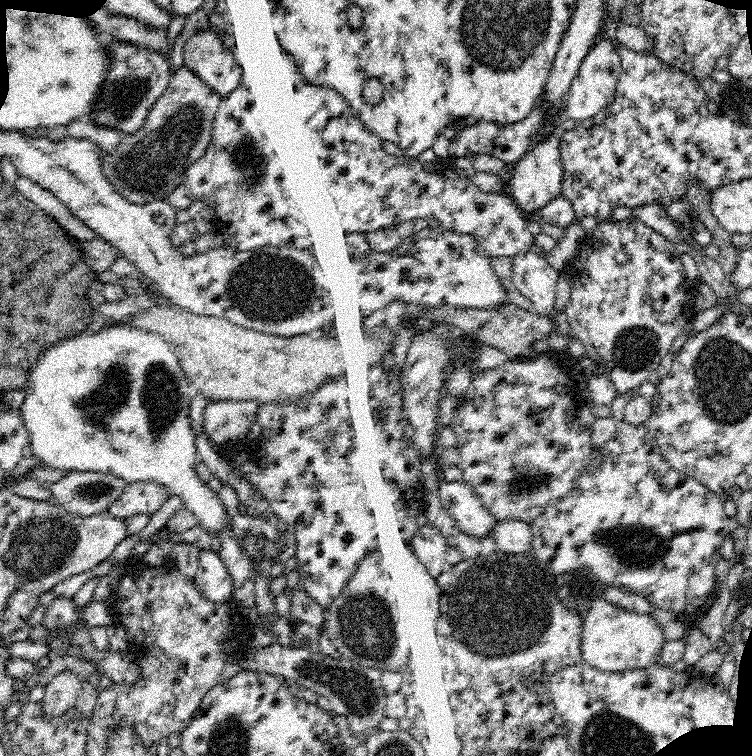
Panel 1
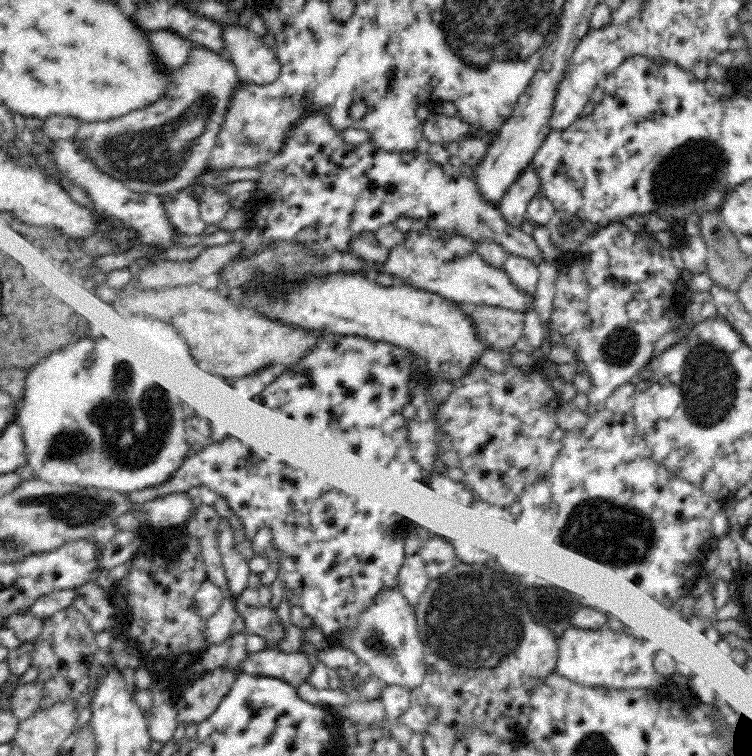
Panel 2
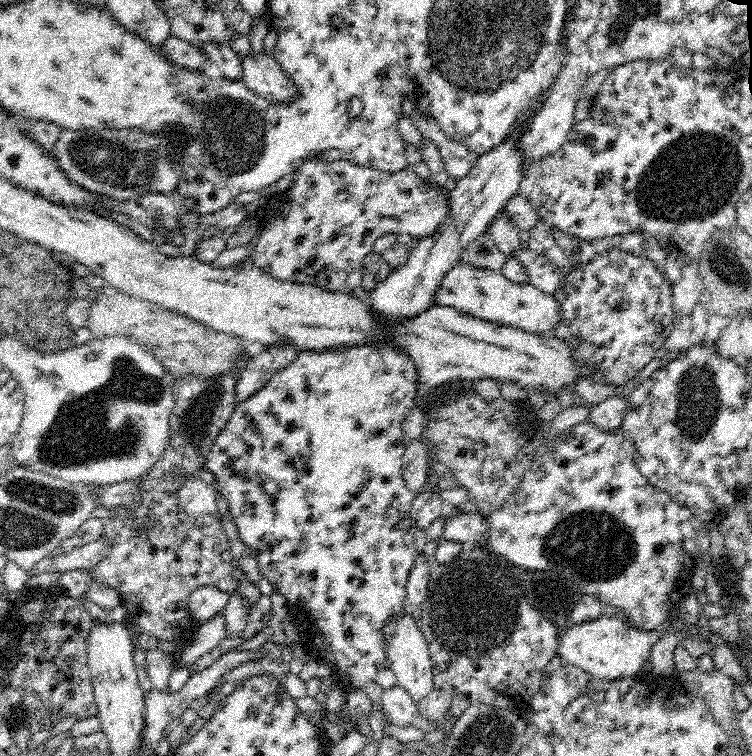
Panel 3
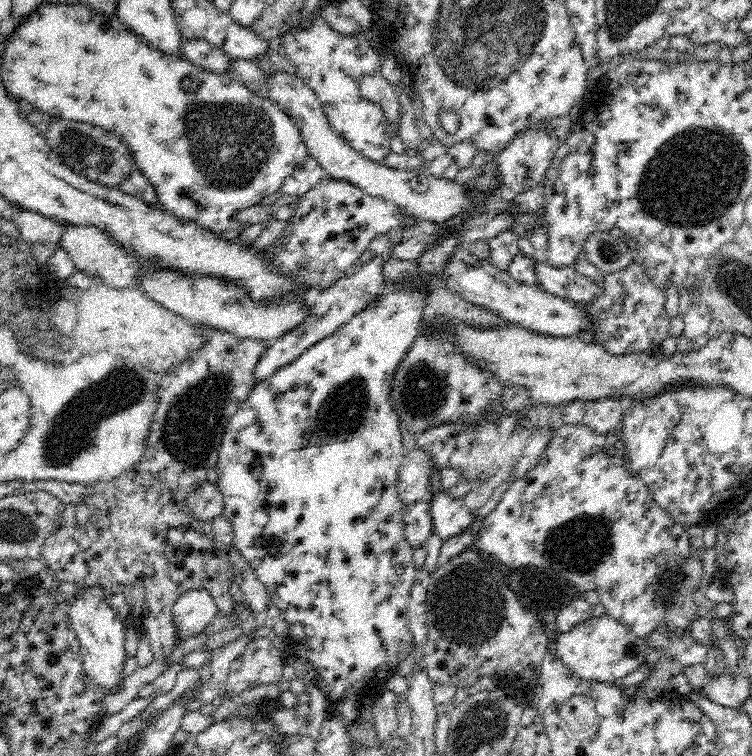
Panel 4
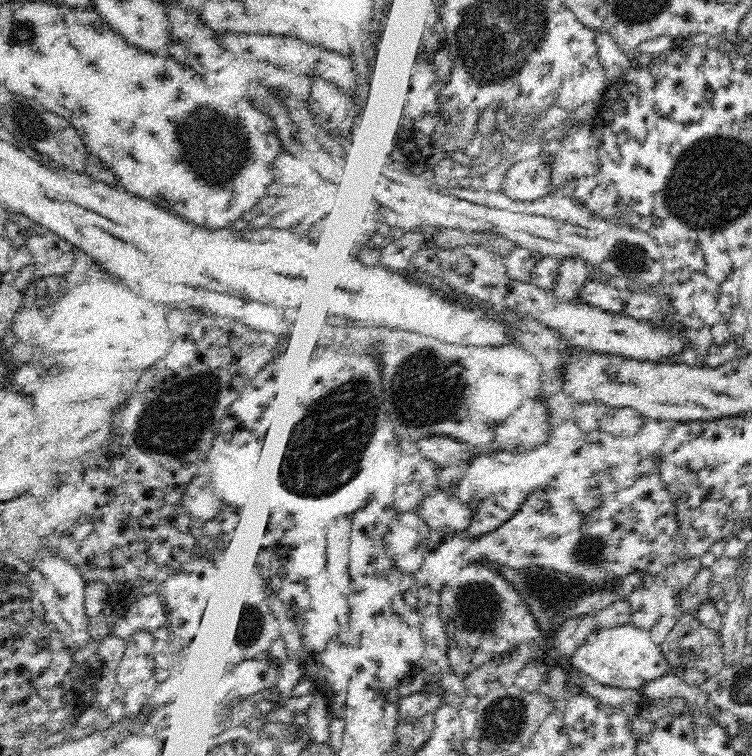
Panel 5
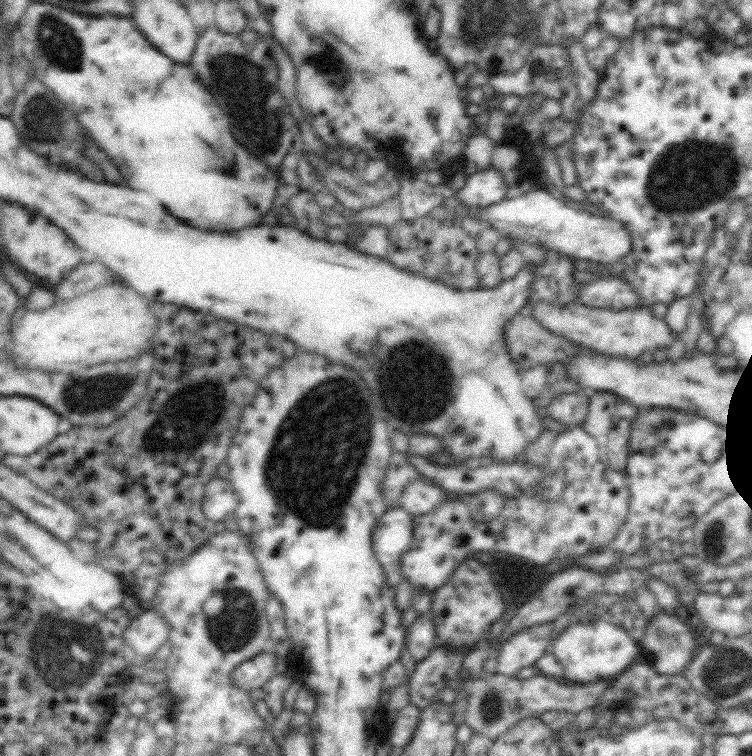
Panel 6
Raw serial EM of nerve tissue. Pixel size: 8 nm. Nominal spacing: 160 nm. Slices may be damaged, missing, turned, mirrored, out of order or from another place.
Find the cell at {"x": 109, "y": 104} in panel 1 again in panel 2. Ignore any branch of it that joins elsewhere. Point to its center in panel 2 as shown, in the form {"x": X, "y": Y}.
{"x": 173, "y": 50}

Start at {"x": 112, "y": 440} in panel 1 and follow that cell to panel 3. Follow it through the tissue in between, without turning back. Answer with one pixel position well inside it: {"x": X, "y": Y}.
{"x": 99, "y": 413}

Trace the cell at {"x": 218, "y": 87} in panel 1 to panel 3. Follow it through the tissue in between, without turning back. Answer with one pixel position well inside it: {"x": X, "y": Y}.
{"x": 263, "y": 74}

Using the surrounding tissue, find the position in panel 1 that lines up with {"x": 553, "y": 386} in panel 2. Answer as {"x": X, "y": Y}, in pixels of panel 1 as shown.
{"x": 565, "y": 392}

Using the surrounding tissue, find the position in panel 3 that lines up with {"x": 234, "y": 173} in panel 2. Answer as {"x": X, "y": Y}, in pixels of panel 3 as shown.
{"x": 226, "y": 186}

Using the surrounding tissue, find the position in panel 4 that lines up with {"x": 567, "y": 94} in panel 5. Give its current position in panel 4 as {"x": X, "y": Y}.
{"x": 554, "y": 90}

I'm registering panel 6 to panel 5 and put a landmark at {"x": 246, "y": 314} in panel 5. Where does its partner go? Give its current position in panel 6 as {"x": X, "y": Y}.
{"x": 256, "y": 317}

